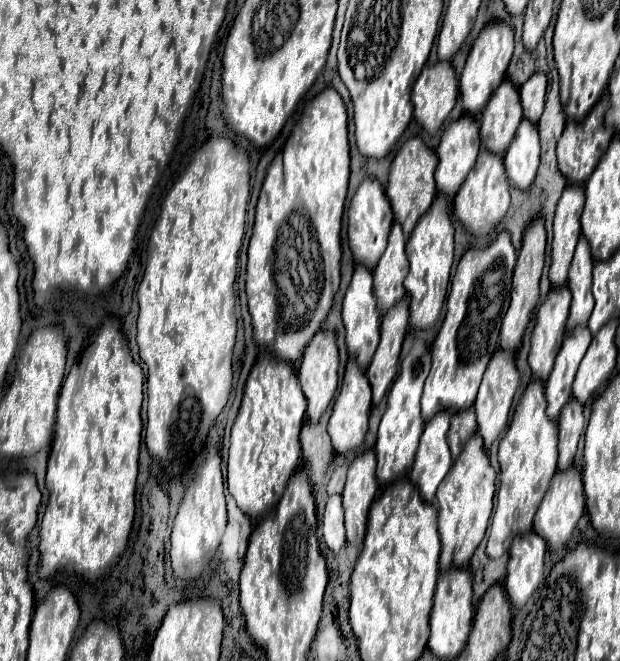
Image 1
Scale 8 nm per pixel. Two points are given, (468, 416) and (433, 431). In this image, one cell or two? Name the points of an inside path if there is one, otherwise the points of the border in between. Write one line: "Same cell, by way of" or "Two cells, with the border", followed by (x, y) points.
Two cells, with the border (453, 413), (450, 418), (449, 430), (447, 435), (449, 449), (451, 455), (453, 456), (453, 459)

